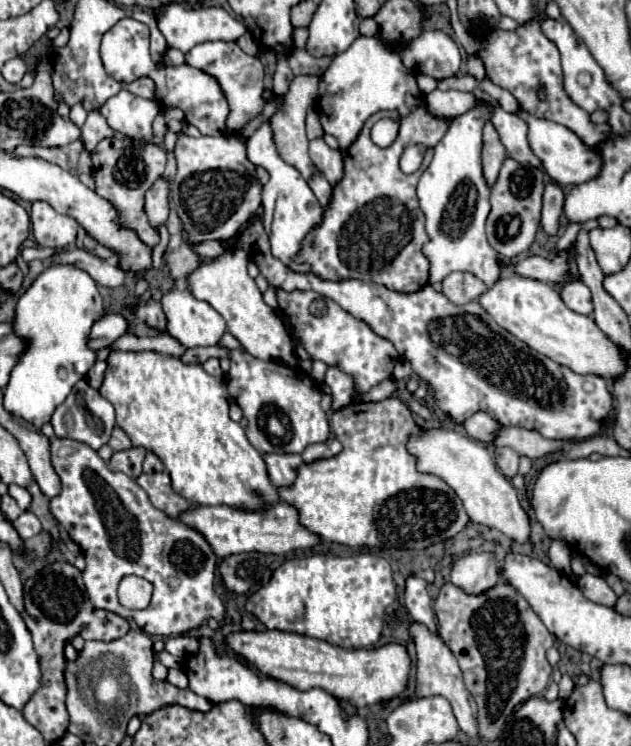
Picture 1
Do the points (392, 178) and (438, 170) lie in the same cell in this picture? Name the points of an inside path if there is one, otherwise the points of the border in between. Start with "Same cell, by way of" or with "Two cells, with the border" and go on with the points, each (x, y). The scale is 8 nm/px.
Two cells, with the border (426, 228), (425, 216), (419, 207), (416, 188), (420, 174), (432, 161), (433, 149), (445, 136), (450, 120)

